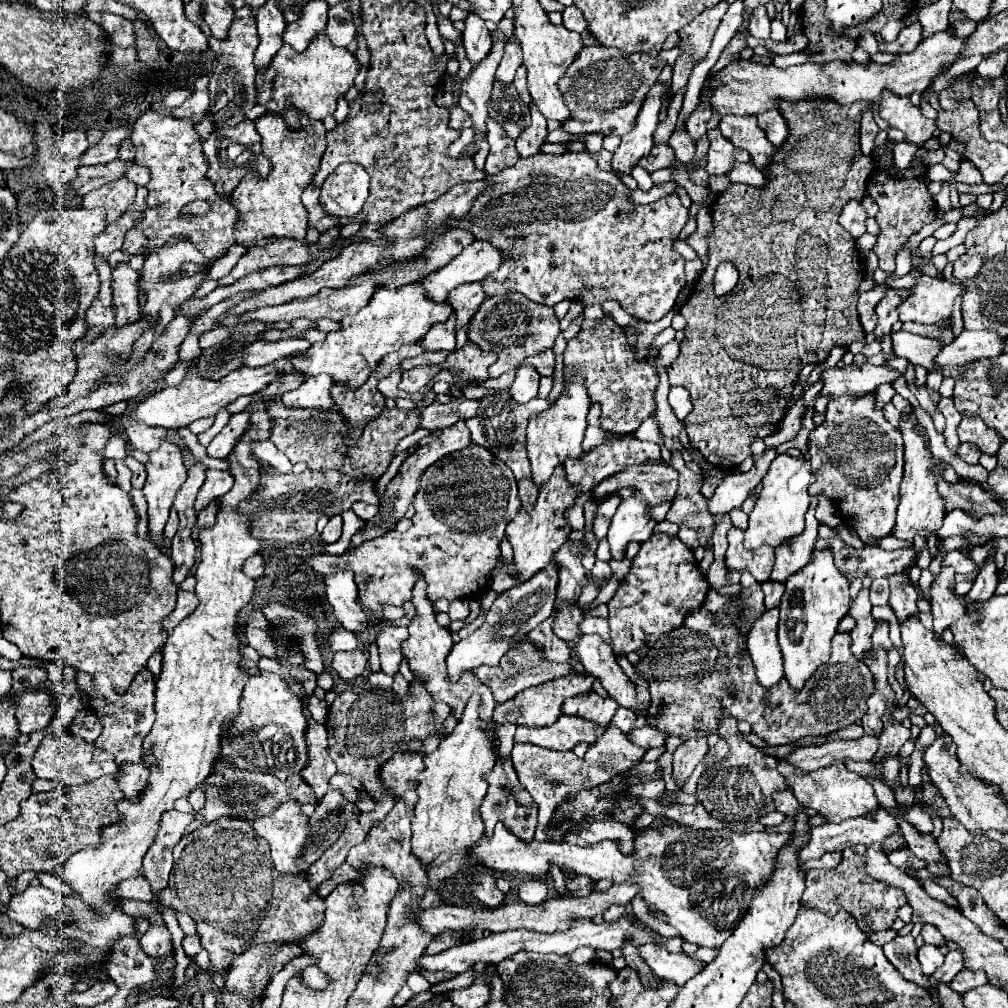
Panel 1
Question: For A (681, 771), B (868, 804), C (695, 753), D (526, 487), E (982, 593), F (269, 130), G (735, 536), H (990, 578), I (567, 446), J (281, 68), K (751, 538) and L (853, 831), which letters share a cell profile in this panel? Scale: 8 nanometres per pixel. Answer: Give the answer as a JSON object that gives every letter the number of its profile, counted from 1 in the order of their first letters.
{"A":1,"B":2,"C":1,"D":3,"E":4,"F":5,"G":6,"H":4,"I":7,"J":8,"K":9,"L":10}

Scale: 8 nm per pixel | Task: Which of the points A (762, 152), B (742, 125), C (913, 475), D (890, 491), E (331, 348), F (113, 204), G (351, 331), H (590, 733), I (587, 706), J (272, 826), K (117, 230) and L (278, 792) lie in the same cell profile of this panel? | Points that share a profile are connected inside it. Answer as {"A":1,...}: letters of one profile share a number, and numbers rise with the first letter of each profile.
{"A":1,"B":1,"C":2,"D":3,"E":4,"F":5,"G":4,"H":6,"I":7,"J":8,"K":9,"L":10}

